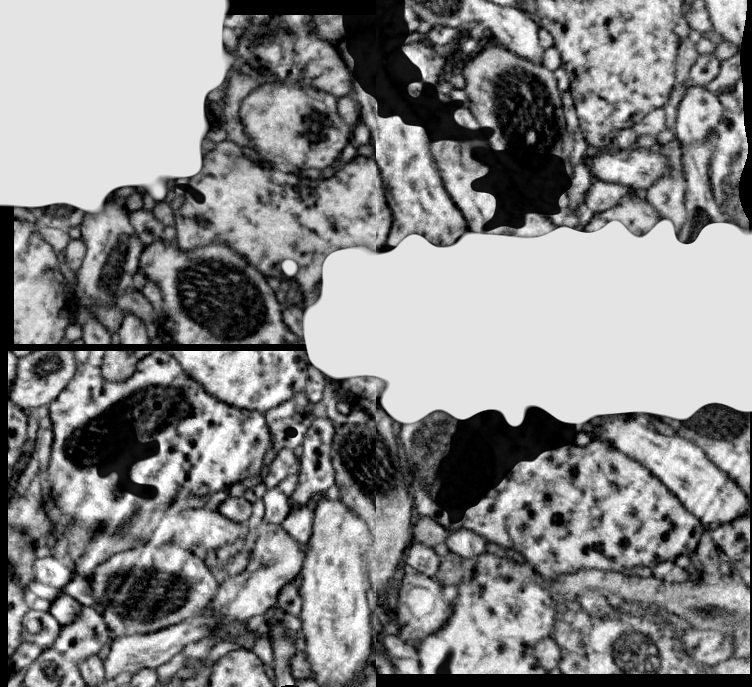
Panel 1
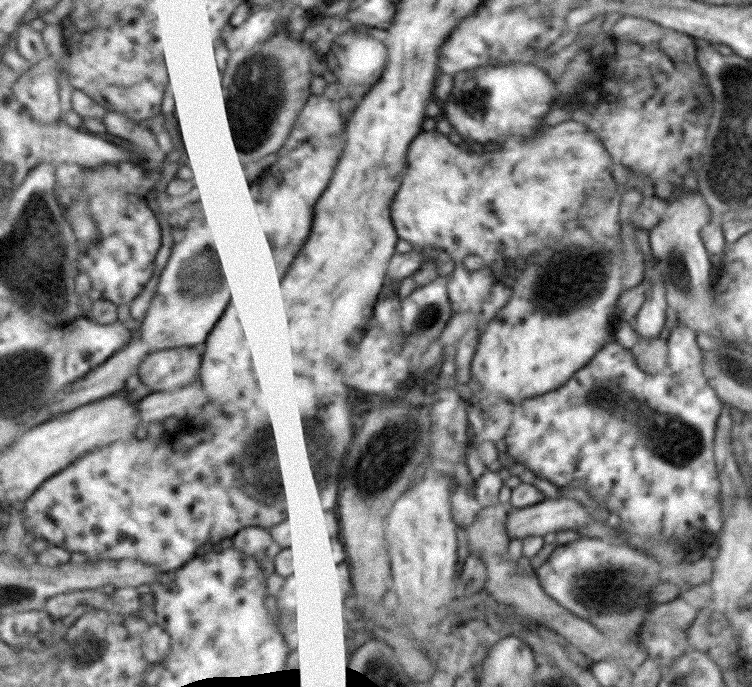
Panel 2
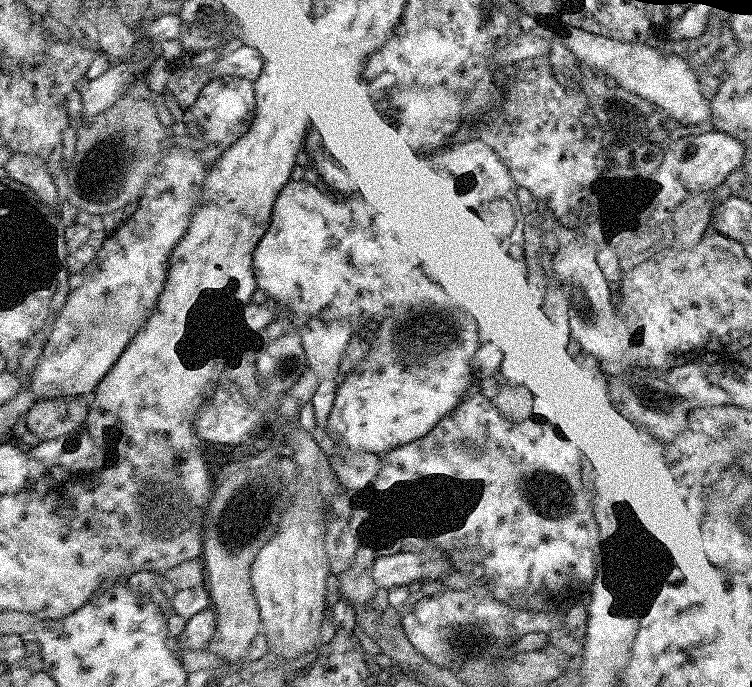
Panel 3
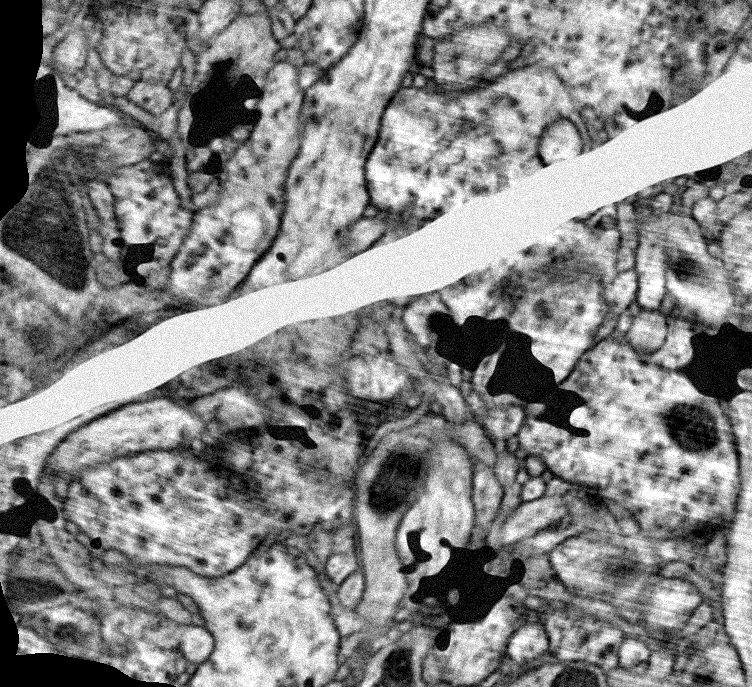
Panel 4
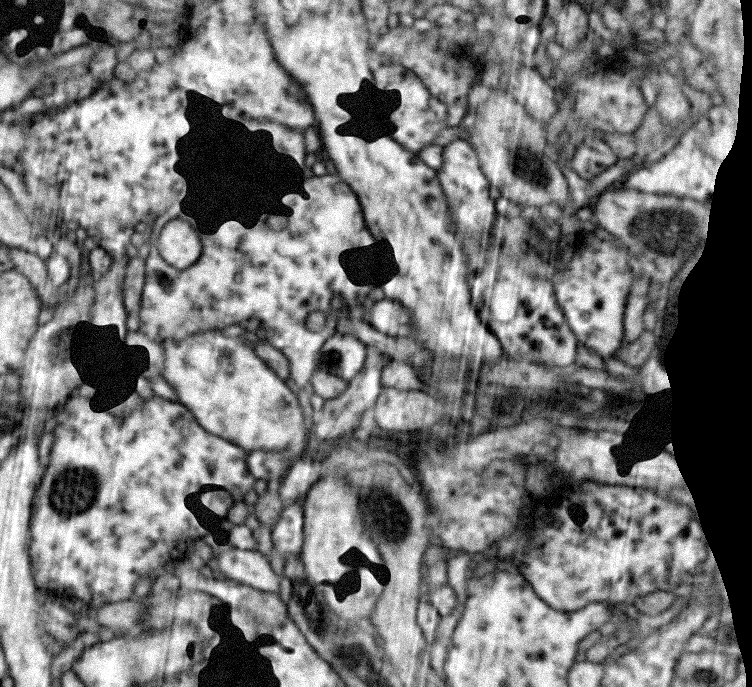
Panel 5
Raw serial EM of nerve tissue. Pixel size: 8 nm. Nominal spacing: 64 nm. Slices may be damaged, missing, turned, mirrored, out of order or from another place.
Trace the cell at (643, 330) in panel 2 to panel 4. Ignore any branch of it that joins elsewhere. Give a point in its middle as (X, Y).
(616, 45)

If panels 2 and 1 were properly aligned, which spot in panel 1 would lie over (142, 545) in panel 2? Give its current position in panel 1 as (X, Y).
(578, 554)

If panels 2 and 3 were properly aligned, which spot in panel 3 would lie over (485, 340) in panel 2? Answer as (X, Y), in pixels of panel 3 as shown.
(342, 391)

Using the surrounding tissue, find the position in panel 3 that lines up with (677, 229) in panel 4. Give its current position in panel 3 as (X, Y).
(581, 272)

